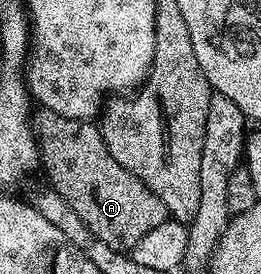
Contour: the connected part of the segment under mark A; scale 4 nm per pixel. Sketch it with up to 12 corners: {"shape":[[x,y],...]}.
{"shape":[[38,108],[48,184],[115,251],[167,220],[92,120]]}

